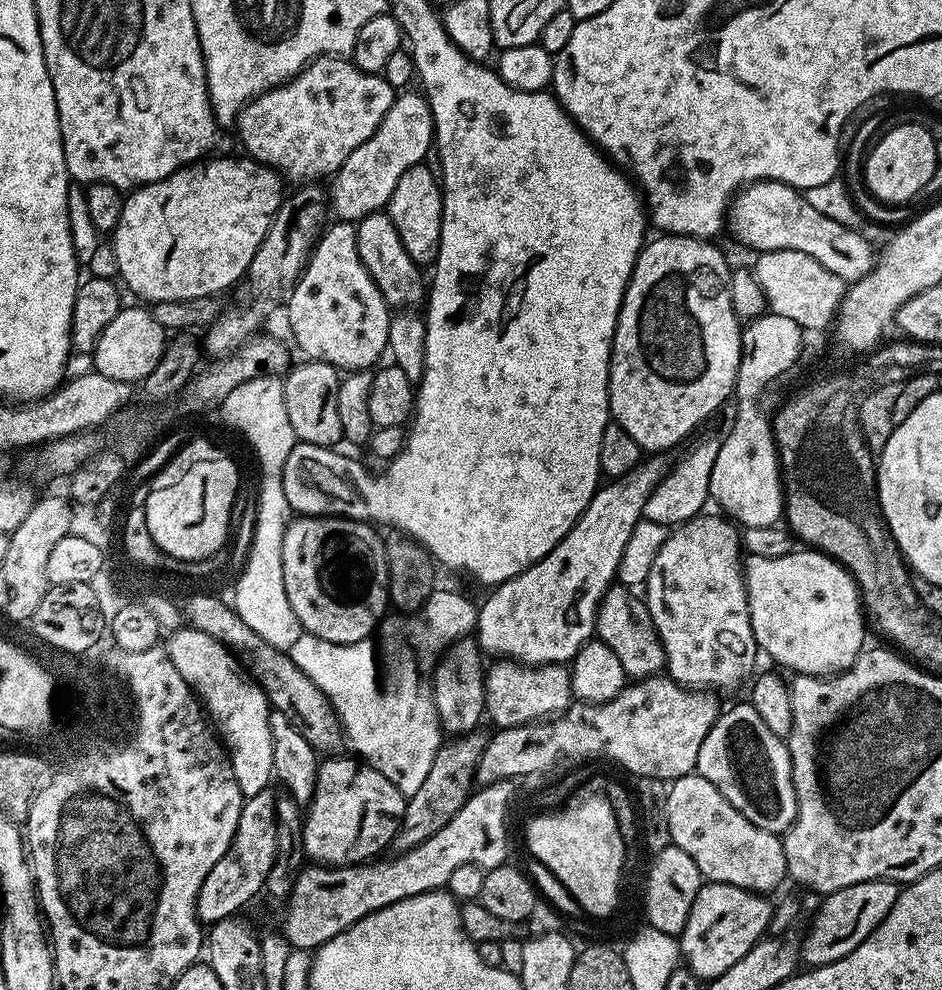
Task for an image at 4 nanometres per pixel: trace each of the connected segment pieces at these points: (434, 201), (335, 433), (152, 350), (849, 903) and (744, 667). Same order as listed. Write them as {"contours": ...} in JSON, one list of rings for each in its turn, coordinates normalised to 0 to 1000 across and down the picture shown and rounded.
{"contours":[[[[447,164],[435,168],[418,190],[410,207],[410,213],[418,224],[418,232],[423,232],[423,240],[427,240],[427,248],[431,248],[431,257],[441,267],[458,268],[467,255],[467,237],[469,236],[469,216],[471,215],[471,195],[464,175]]],[[[327,364],[309,373],[300,381],[304,418],[308,418],[308,430],[320,448],[332,448],[352,453],[365,444],[363,425],[359,422],[359,390],[363,380],[352,368],[340,364]]],[[[128,310],[127,316],[108,333],[102,352],[96,357],[97,371],[103,376],[113,378],[113,382],[121,382],[125,386],[148,389],[168,370],[174,361],[176,351],[176,332],[161,319],[156,310],[136,311]]],[[[925,889],[878,902],[872,908],[875,910],[872,911],[854,951],[848,951],[850,971],[858,978],[867,978],[890,972],[890,968],[898,968],[898,964],[910,958],[937,931],[941,923],[945,923],[955,899],[956,894],[949,889]]],[[[752,520],[739,521],[727,529],[717,530],[710,536],[713,538],[702,547],[701,555],[692,562],[682,605],[690,616],[694,636],[699,636],[699,644],[705,654],[708,682],[731,697],[777,699],[804,678],[805,656],[796,632],[794,591],[790,589],[791,567],[786,566],[787,534],[768,520]]]]}

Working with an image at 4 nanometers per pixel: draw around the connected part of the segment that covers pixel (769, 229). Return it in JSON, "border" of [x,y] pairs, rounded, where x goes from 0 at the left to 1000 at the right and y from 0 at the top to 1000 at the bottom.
{"border":[[[803,182],[799,186],[787,189],[786,193],[777,199],[773,212],[771,215],[771,230],[772,233],[777,233],[777,238],[781,242],[787,242],[794,251],[799,251],[799,256],[806,257],[809,255],[821,255],[822,253],[847,253],[851,257],[860,257],[860,261],[864,261],[864,265],[870,266],[873,269],[877,269],[877,273],[881,273],[881,277],[890,277],[890,281],[894,281],[898,285],[906,283],[914,283],[916,279],[926,272],[926,268],[929,267],[931,256],[926,255],[926,246],[914,235],[915,233],[908,230],[899,230],[898,227],[892,227],[890,224],[885,224],[882,220],[877,220],[872,213],[864,212],[860,208],[860,204],[857,203],[855,195],[838,188],[838,186],[831,186],[825,182]]]}

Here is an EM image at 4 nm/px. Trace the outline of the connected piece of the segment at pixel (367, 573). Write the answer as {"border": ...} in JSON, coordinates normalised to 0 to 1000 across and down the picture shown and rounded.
{"border":[[[315,520],[313,523],[307,524],[306,534],[299,543],[299,584],[304,588],[304,604],[308,604],[308,612],[312,616],[312,620],[316,620],[316,628],[325,638],[333,640],[338,644],[346,644],[346,648],[375,651],[390,646],[403,633],[410,622],[408,617],[413,617],[414,611],[412,608],[412,577],[408,559],[409,546],[406,541],[403,545],[402,539],[398,536],[402,537],[394,528],[385,525],[366,525],[363,521]]]}

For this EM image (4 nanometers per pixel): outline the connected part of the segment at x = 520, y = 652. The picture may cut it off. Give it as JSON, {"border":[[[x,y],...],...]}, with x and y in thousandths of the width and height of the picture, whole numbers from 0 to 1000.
{"border":[[[705,459],[689,460],[680,464],[678,471],[669,475],[669,479],[638,488],[626,503],[620,518],[611,524],[609,532],[600,539],[597,547],[592,547],[592,552],[588,552],[588,556],[584,556],[584,560],[519,597],[522,599],[515,604],[514,610],[512,606],[508,611],[503,635],[503,645],[508,651],[511,660],[519,664],[527,663],[522,665],[538,665],[557,673],[602,672],[616,660],[616,654],[630,645],[637,605],[645,599],[645,595],[655,585],[654,577],[662,566],[662,557],[675,537],[675,528],[680,528],[686,503],[690,503],[701,484],[711,476],[709,463]]]}

